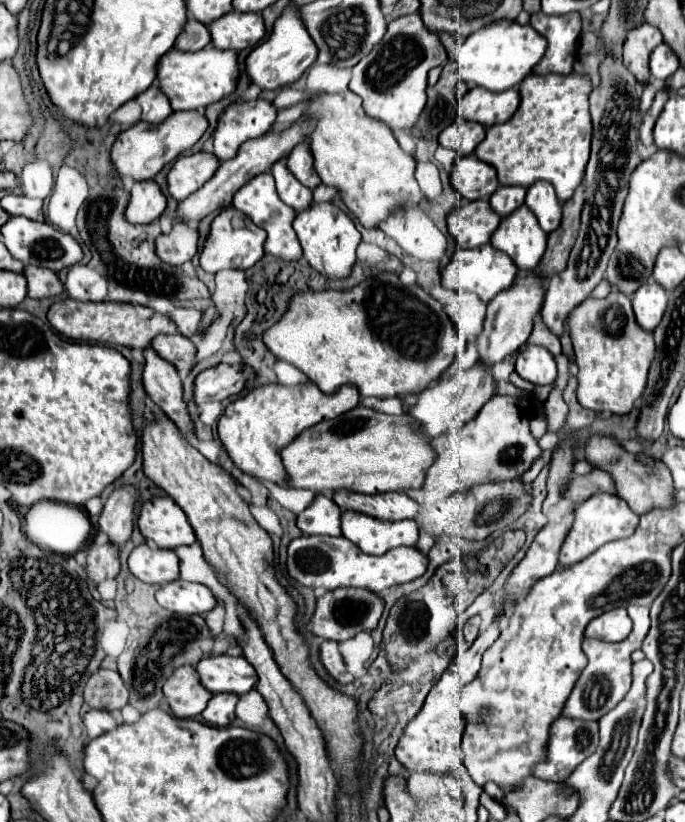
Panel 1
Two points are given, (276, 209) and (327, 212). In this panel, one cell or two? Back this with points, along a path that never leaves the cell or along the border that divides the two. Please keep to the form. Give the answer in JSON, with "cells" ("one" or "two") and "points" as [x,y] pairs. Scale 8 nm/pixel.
{"cells":"two","points":[[296,211],[296,215],[292,226],[294,227],[294,232],[296,232],[298,240],[300,241],[300,246],[302,246],[303,259]]}

